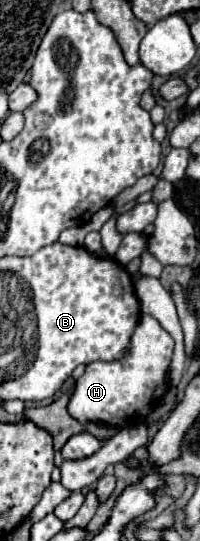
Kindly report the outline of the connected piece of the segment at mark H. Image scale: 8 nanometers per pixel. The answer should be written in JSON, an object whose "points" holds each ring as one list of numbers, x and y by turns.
{"points":[[141,316,127,356,119,362,91,362,75,382,67,412,77,422,99,422,115,428,137,426,167,392,167,368,173,356,173,338,151,316]]}

